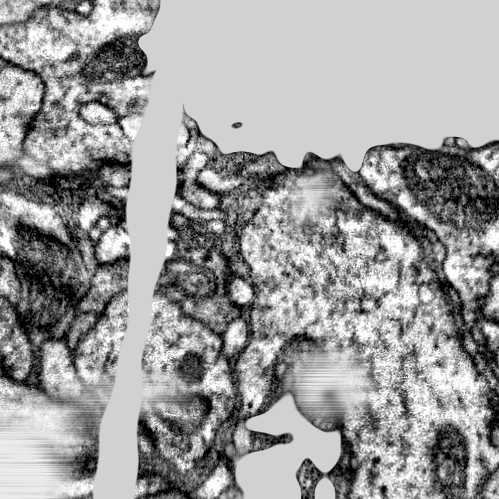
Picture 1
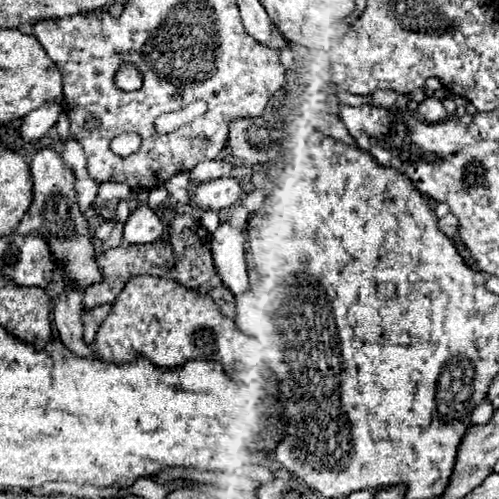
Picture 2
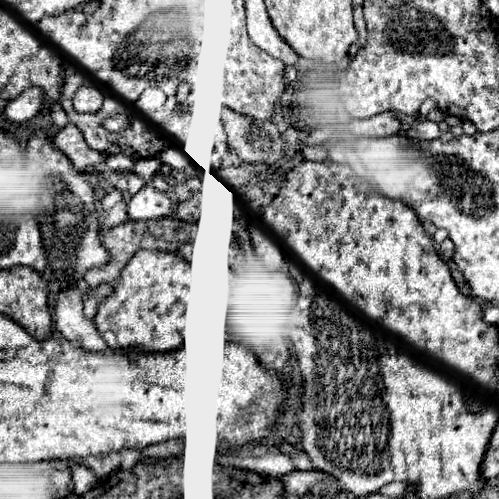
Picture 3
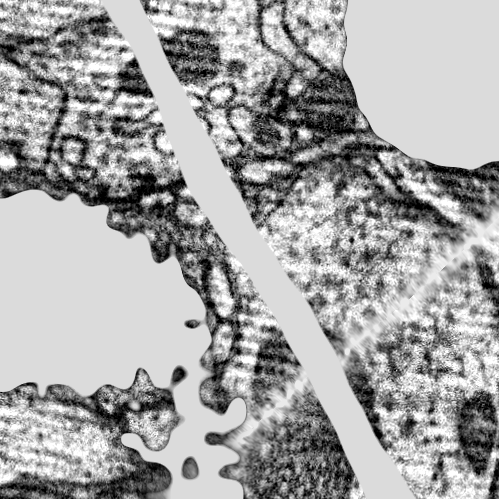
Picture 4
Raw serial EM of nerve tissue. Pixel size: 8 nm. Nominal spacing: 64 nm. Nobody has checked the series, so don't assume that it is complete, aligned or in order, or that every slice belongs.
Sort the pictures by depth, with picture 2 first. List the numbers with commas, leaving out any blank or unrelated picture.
2, 3, 4, 1

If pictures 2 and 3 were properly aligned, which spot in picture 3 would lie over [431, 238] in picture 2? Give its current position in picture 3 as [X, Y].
[432, 264]

